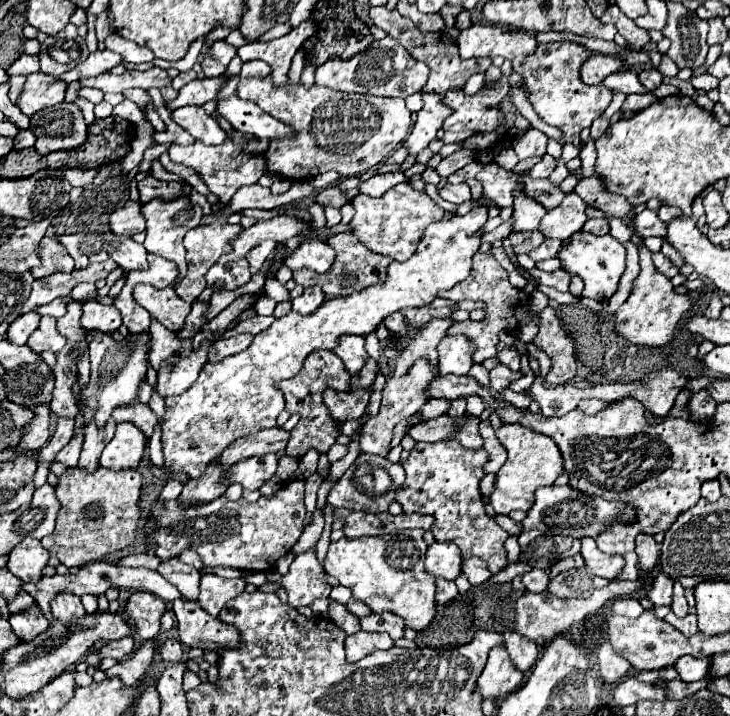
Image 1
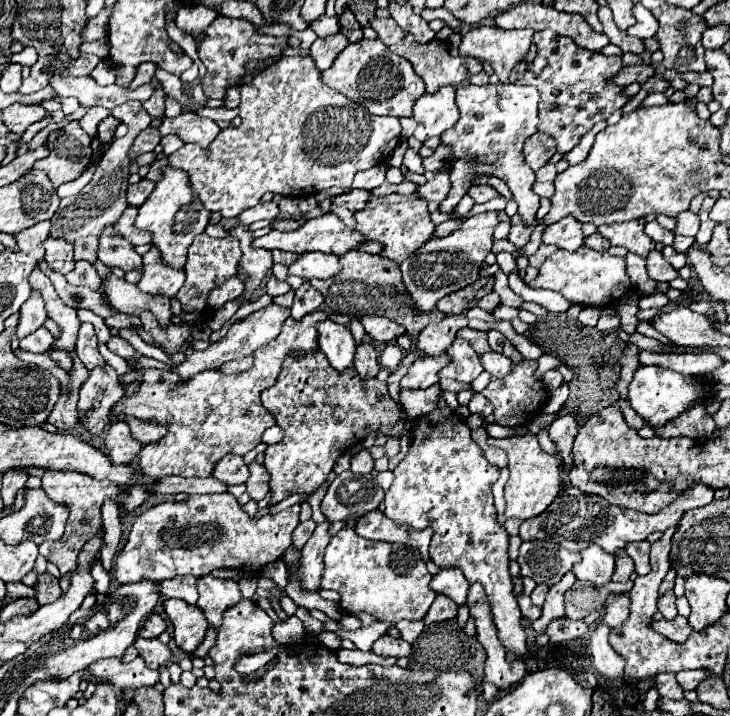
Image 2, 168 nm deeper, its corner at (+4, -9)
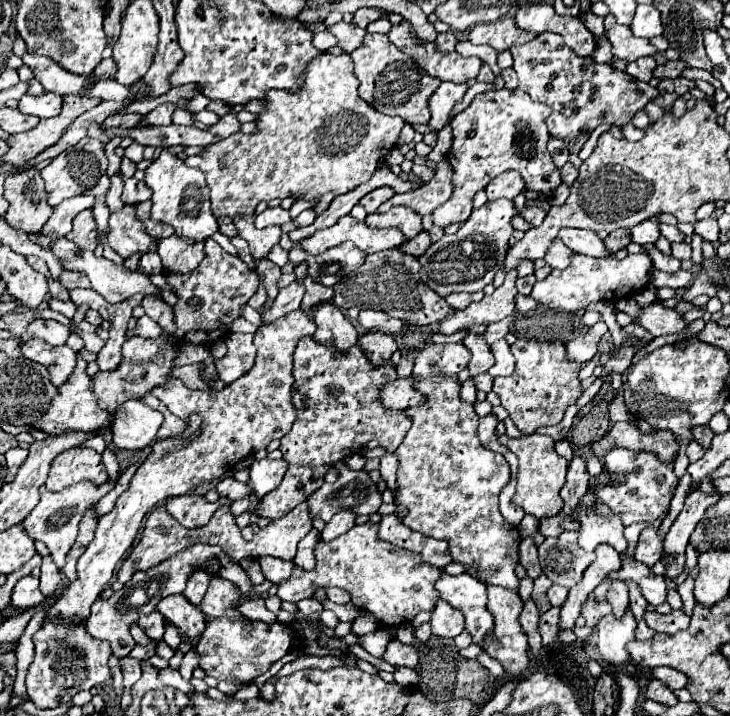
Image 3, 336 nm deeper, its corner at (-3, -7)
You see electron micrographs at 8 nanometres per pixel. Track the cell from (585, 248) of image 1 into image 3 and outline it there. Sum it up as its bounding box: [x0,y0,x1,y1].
[532,253,652,311]

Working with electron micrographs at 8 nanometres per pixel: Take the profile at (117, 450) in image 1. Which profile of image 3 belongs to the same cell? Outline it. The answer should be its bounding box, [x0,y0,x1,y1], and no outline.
[112,399,164,451]

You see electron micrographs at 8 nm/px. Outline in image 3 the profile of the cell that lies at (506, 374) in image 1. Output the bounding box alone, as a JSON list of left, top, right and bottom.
[492,339,582,435]

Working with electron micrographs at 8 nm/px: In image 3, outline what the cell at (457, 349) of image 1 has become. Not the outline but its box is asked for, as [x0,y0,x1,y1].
[462,333,494,377]

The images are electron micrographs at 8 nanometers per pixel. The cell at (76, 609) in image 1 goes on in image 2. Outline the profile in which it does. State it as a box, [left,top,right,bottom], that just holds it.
[35,573,61,605]

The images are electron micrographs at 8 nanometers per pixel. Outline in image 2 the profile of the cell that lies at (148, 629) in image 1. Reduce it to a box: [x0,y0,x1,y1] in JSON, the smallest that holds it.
[139,613,165,639]

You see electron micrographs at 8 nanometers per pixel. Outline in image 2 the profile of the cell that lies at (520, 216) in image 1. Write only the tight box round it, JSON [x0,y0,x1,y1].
[437,85,539,221]

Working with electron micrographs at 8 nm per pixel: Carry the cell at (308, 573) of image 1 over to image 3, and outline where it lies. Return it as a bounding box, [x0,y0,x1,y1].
[322,511,356,543]

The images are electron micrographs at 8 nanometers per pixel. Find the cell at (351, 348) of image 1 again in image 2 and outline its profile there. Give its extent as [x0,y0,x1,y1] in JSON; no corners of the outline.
[317,319,357,371]

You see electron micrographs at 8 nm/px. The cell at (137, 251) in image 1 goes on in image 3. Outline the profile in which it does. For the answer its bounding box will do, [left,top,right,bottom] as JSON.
[108,205,150,259]

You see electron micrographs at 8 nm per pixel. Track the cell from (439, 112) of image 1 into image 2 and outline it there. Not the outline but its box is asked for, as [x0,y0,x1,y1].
[413,85,459,141]

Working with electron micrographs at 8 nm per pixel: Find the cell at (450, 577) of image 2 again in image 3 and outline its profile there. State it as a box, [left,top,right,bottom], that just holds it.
[436,573,492,645]

